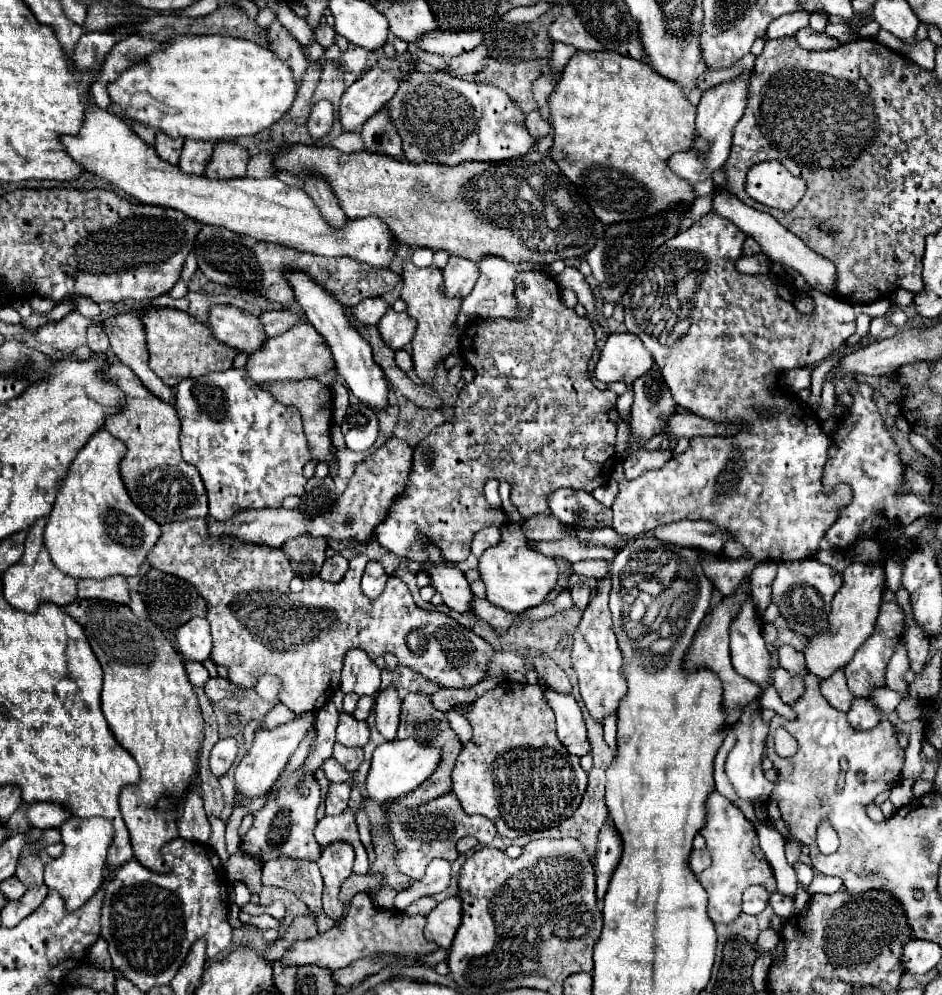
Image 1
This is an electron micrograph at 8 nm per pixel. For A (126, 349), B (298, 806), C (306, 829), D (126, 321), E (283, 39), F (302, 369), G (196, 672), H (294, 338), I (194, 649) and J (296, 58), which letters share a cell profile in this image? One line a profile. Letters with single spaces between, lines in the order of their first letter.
A D
B C
E J
F H
G
I

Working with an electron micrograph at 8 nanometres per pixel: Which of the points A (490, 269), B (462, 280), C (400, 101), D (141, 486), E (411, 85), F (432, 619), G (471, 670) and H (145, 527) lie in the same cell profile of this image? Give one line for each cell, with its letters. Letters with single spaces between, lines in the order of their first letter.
A
B
C E
D
F G
H

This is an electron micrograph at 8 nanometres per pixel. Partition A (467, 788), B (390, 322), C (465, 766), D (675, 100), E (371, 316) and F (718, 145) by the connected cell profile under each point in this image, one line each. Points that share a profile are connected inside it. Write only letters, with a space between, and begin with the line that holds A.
A C
B
D
E
F

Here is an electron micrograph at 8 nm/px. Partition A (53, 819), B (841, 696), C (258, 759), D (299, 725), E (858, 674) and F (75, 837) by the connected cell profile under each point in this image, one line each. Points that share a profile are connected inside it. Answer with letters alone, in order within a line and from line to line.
A
B
C D
E
F

